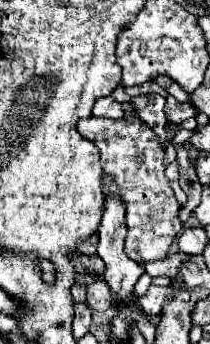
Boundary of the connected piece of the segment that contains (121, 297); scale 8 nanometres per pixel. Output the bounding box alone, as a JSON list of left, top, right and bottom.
[98,197,144,307]

